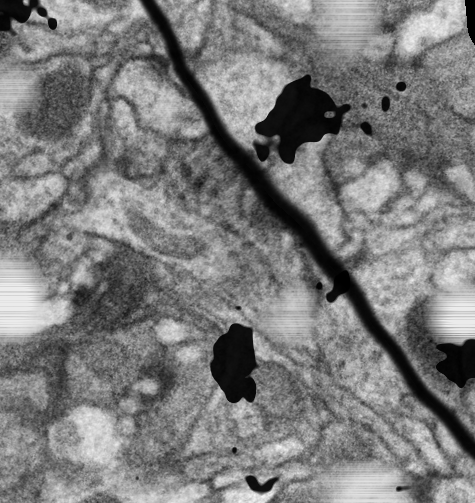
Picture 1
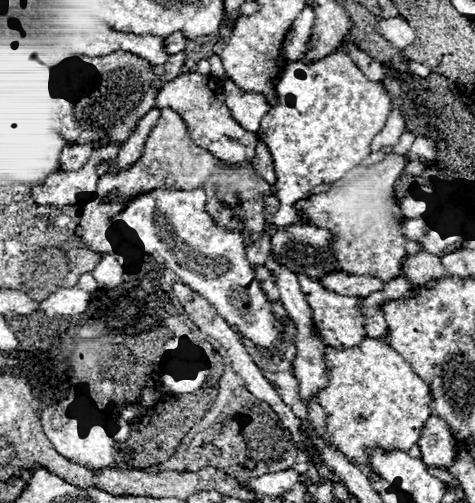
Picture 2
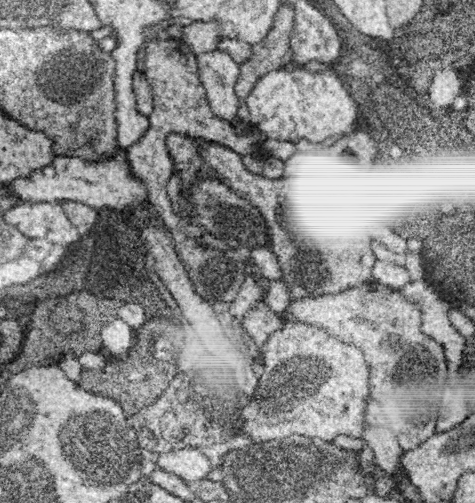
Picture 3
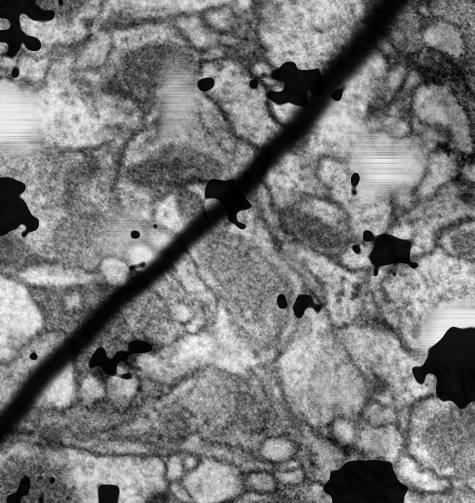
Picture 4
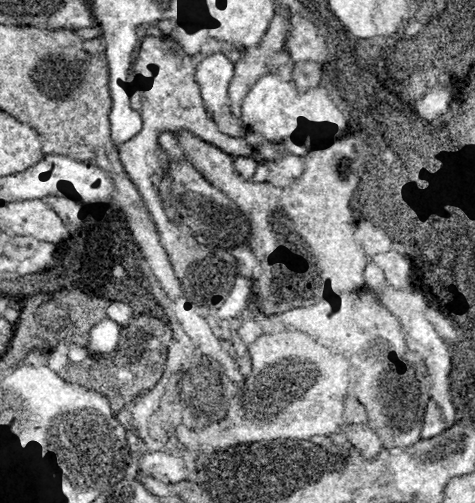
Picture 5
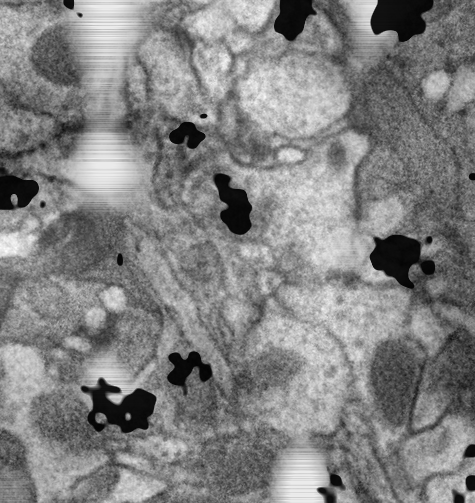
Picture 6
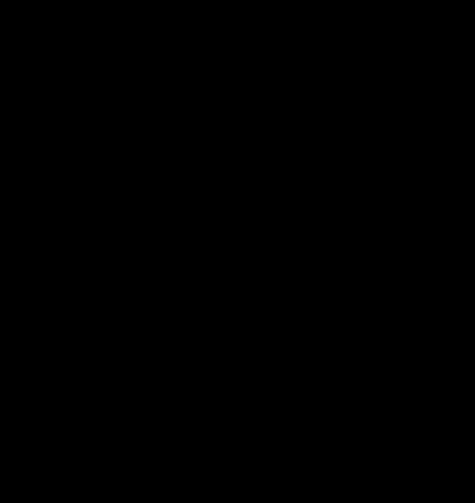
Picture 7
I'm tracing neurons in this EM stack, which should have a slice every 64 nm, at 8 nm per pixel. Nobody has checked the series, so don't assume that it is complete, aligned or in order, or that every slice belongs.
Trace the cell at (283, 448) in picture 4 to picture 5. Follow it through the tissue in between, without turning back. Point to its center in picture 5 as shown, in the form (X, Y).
(163, 467)

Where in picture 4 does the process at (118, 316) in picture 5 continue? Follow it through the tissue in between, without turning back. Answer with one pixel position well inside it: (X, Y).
(182, 313)

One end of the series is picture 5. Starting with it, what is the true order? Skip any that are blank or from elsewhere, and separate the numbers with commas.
5, 3, 6, 1, 2, 4

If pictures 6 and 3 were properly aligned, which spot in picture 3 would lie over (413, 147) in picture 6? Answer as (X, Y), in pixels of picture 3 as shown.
(424, 146)

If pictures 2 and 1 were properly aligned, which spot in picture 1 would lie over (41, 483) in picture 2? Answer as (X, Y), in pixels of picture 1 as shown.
(60, 495)

